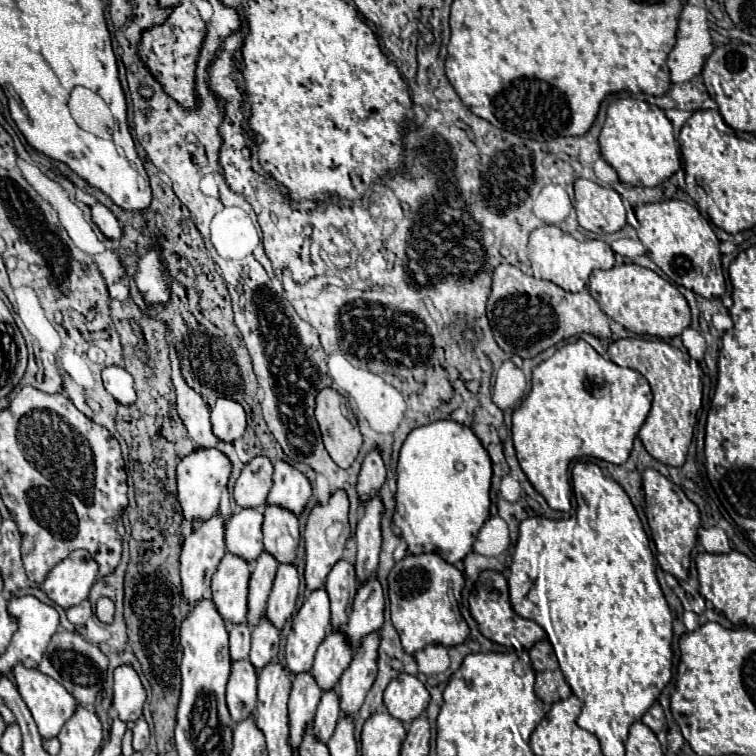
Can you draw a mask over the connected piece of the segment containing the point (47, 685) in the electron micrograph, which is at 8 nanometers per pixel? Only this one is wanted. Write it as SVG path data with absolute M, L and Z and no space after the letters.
M18 664L14 668L14 680L16 680L16 686L18 686L18 692L22 696L22 700L26 702L28 710L32 712L38 728L40 728L40 736L44 740L50 740L54 736L58 736L60 728L64 726L64 722L74 714L74 710L78 708L78 702L76 698L62 686L58 684L54 678L46 676L46 674L40 674L38 670L34 668L24 668L22 664Z

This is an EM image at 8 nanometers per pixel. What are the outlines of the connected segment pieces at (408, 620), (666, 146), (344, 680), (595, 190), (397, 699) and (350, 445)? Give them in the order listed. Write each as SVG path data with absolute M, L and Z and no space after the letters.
M406 554L388 574L388 598L390 616L396 632L400 634L402 648L408 654L416 654L430 644L444 644L446 648L458 646L468 636L464 618L452 608L448 588L452 584L464 584L462 572L442 560L438 554Z
M618 98L618 100L610 102L610 106L606 110L606 122L600 132L600 154L616 170L618 178L632 186L660 186L664 180L668 180L680 168L678 142L674 138L672 124L666 118L664 110L660 110L658 106L652 106L644 100L636 100L636 98Z
M368 634L360 646L360 650L354 654L348 670L338 682L338 698L340 698L340 712L346 716L354 716L368 690L374 684L376 678L376 656L378 656L378 634Z
M578 178L574 182L574 208L578 224L594 234L618 232L626 224L626 209L622 196L610 188L592 180Z
M400 674L384 690L384 704L388 712L404 724L410 724L414 718L418 718L426 710L428 702L430 694L426 686L410 674Z
M326 388L318 394L316 402L316 420L324 446L338 466L348 468L362 446L362 434L348 400L336 390Z

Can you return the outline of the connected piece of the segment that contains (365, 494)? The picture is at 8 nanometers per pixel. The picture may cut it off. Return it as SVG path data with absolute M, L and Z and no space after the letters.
M374 450L366 456L366 460L362 462L360 474L358 474L356 492L358 492L360 504L366 504L370 498L374 498L378 494L378 490L382 488L384 480L386 480L386 468L380 458L380 452Z

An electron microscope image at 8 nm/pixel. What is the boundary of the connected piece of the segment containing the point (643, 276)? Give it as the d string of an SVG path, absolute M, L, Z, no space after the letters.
M620 264L610 270L594 270L590 274L588 290L608 316L630 332L670 340L674 336L680 336L682 330L690 326L688 302L676 290L676 286L638 264Z

